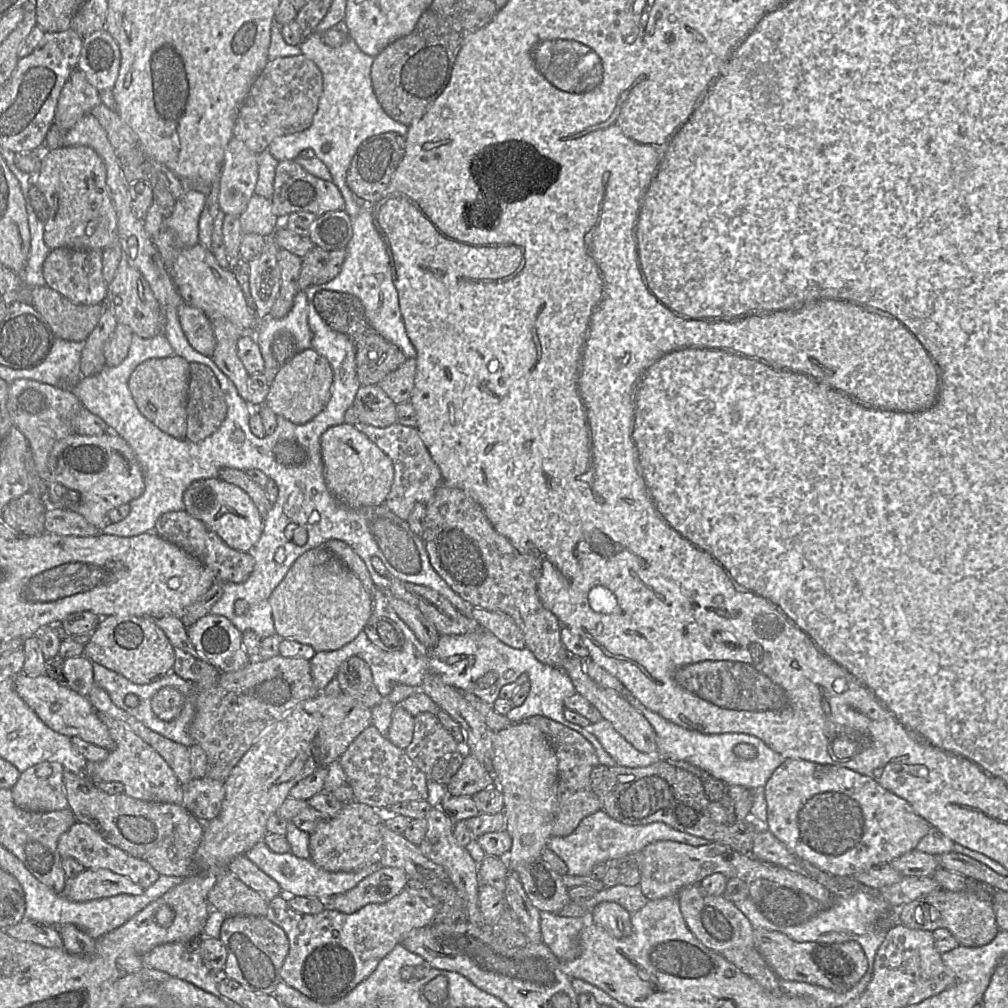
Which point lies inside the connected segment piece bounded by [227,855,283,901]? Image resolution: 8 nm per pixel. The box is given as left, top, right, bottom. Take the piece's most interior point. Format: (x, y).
(241, 866)

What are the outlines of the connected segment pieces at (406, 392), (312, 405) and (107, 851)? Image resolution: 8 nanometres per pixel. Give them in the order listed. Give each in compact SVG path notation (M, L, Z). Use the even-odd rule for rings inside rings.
M408 358L399 368L384 377L378 385L395 404L409 402L416 375L416 360Z
M306 349L280 368L270 383L264 405L277 416L282 416L294 424L303 425L326 407L332 395L333 381L334 373L329 361L314 349Z
M74 823L59 839L58 852L61 857L73 858L80 862L85 869L108 869L114 873L129 877L143 889L155 883L160 874L147 862L135 858L125 851L107 843L104 838L87 824Z

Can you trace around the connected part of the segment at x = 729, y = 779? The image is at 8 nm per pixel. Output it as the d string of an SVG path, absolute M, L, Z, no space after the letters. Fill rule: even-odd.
M624 688L619 694L640 711L653 726L661 760L687 762L709 773L714 778L723 781L728 787L741 785L749 790L764 789L776 769L786 761L783 756L755 736L742 733L706 735L688 730L646 708L627 688ZM742 743L751 745L752 751L755 753L753 757L740 759L736 756L734 750L737 745Z

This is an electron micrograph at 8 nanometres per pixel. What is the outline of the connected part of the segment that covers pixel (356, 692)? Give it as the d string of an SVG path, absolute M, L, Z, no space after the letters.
M359 657L347 659L338 669L335 679L344 694L367 708L373 709L383 698L374 684L369 665Z

